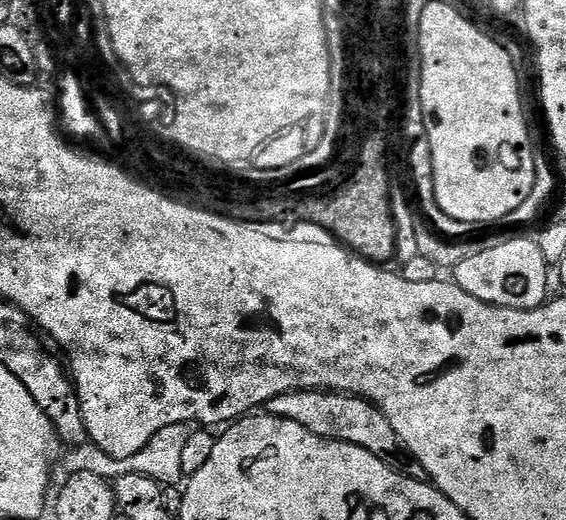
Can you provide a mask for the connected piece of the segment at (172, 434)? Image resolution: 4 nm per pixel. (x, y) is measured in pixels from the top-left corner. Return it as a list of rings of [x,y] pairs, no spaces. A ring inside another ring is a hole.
[[[187,423],[168,425],[166,428],[156,432],[152,440],[144,448],[140,449],[139,452],[124,458],[108,456],[103,449],[91,442],[75,445],[67,451],[69,453],[64,458],[64,474],[70,477],[78,475],[80,472],[90,472],[94,476],[100,476],[109,482],[123,478],[126,475],[138,474],[156,480],[163,487],[178,486],[185,477],[181,467],[181,456],[190,431],[191,427]]]

